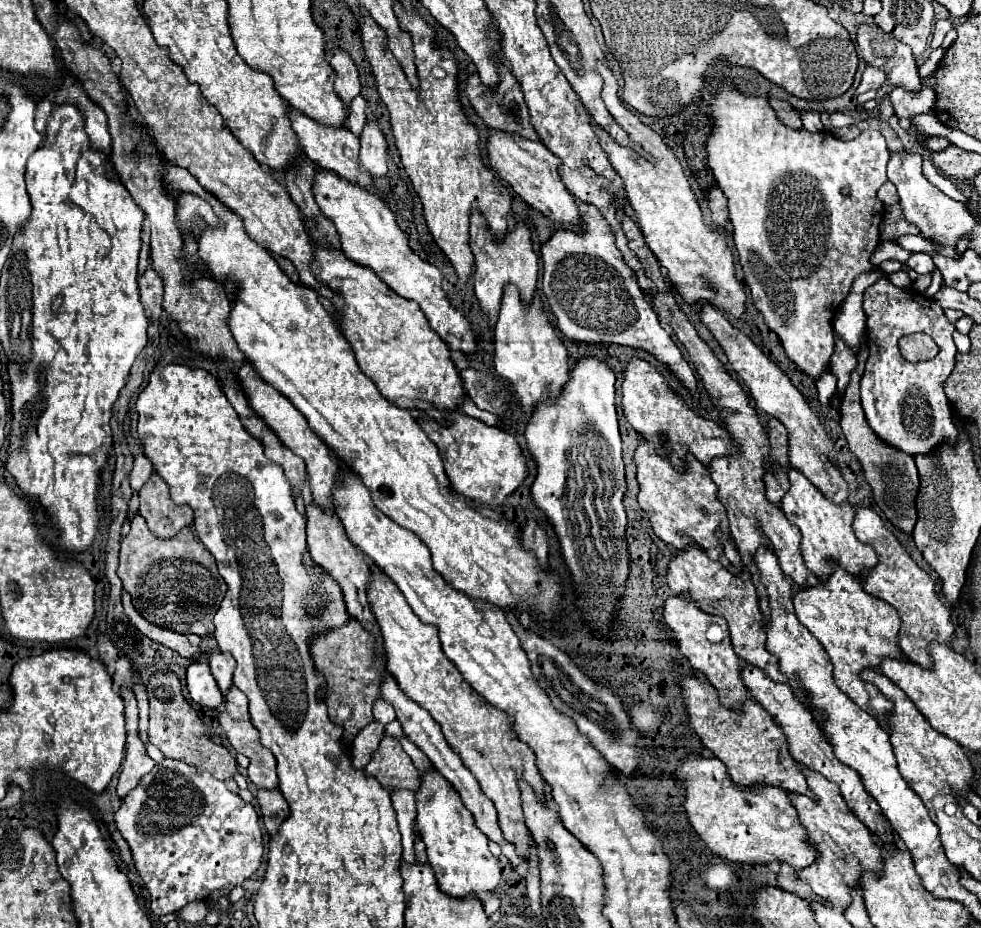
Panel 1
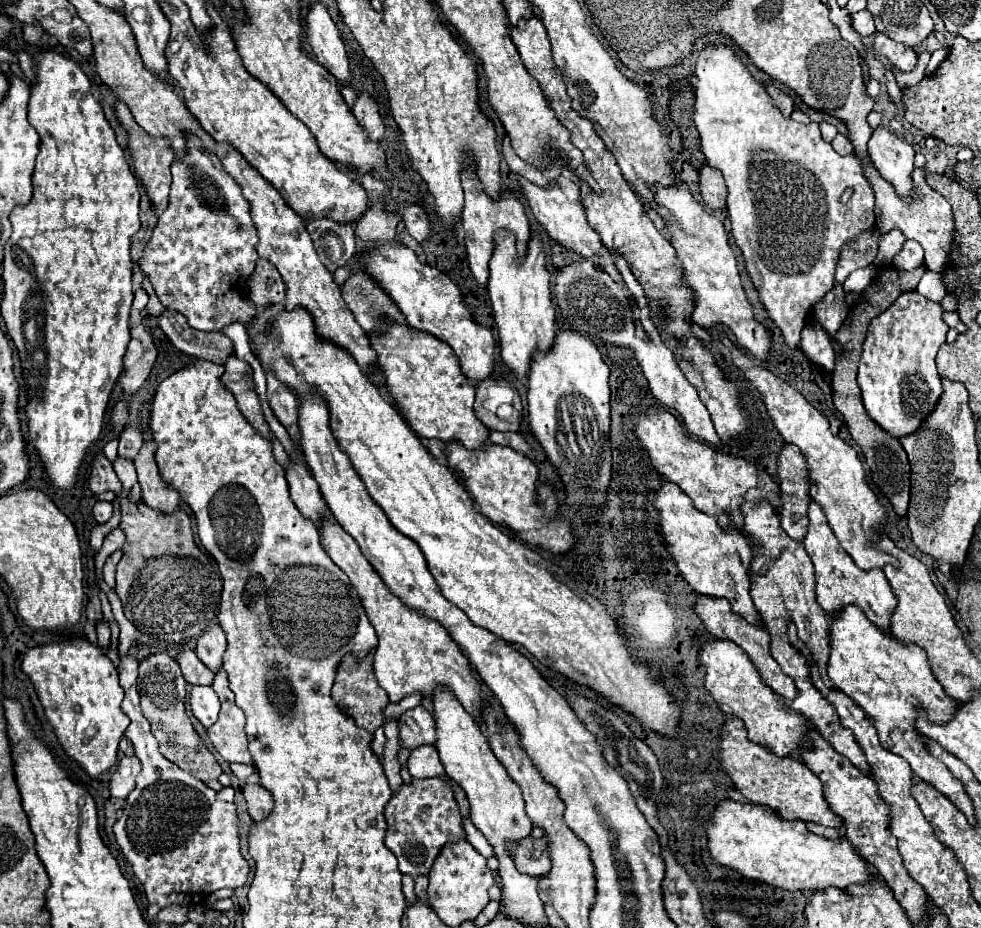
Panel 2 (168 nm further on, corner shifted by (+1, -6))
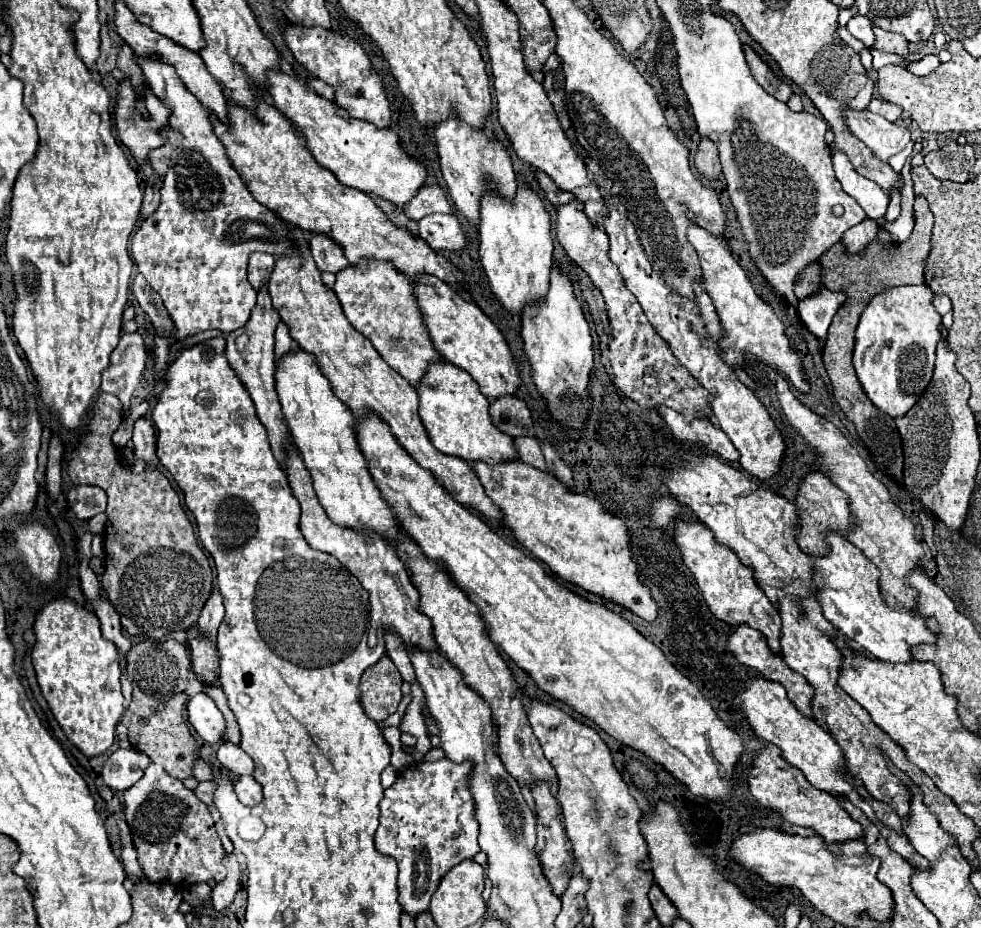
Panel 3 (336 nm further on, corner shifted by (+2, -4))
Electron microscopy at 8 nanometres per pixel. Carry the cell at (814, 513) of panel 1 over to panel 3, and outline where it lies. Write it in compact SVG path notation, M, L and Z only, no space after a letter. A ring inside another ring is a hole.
M828 533L826 543L828 553L812 557L812 579L818 589L816 599L822 605L824 617L842 635L846 635L856 647L864 649L866 653L872 653L872 657L896 663L912 661L912 655L908 651L912 645L934 643L934 635L926 629L924 619L906 607L888 607L888 603L880 597L880 573L870 561L866 561L860 549L856 549L838 533Z

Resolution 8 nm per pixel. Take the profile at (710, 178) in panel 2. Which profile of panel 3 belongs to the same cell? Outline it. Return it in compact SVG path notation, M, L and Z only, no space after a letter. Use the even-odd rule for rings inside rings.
M702 139L696 157L694 157L694 165L700 171L702 177L706 177L708 181L718 181L722 177L722 165L718 159L718 149L712 141Z

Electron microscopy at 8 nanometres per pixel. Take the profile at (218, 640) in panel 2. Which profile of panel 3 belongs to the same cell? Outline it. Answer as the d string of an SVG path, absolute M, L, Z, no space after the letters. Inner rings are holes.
M214 589L214 591L212 591L212 595L210 595L210 599L206 601L206 605L204 605L202 613L200 613L200 619L198 619L196 627L200 629L200 635L214 639L214 637L216 637L216 633L218 633L218 627L220 627L222 619L224 619L224 605L222 605L222 597L220 597L218 589Z

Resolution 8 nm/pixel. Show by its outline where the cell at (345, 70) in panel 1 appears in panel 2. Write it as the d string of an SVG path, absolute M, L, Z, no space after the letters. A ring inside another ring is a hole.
M311 3L305 15L305 39L309 41L317 61L329 69L341 83L349 83L349 61L339 31L321 3Z

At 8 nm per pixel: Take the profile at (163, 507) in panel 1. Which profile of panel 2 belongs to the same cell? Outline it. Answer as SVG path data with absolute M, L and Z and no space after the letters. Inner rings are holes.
M147 439L139 449L139 455L133 459L133 463L143 489L143 501L153 509L171 513L173 509L179 507L181 499L179 499L179 493L161 479L155 463L155 449L157 449L155 441Z

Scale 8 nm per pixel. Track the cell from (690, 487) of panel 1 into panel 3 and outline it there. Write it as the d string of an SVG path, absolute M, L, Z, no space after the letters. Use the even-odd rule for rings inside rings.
M676 519L674 539L676 539L676 545L680 549L682 561L690 569L690 573L694 575L710 611L718 619L726 621L728 625L748 623L750 627L764 633L768 645L774 653L780 653L780 641L778 641L780 639L780 627L782 627L780 615L778 615L776 607L770 605L770 601L768 601L766 593L760 589L760 585L756 585L752 567L744 565L732 549L720 545L714 539L712 531L700 521Z

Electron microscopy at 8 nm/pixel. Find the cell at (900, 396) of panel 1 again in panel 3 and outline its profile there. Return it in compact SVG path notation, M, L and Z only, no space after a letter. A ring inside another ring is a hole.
M928 285L894 287L876 295L860 315L854 369L868 399L894 419L904 417L932 381L934 351L942 339L942 317L936 313L932 297Z

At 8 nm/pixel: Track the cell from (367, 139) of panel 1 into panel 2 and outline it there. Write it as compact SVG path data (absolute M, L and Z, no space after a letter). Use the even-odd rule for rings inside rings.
M359 93L357 101L353 105L353 113L355 113L357 121L363 125L363 129L367 131L369 139L379 141L383 137L385 125L383 125L383 119L379 115L379 105L369 93Z

